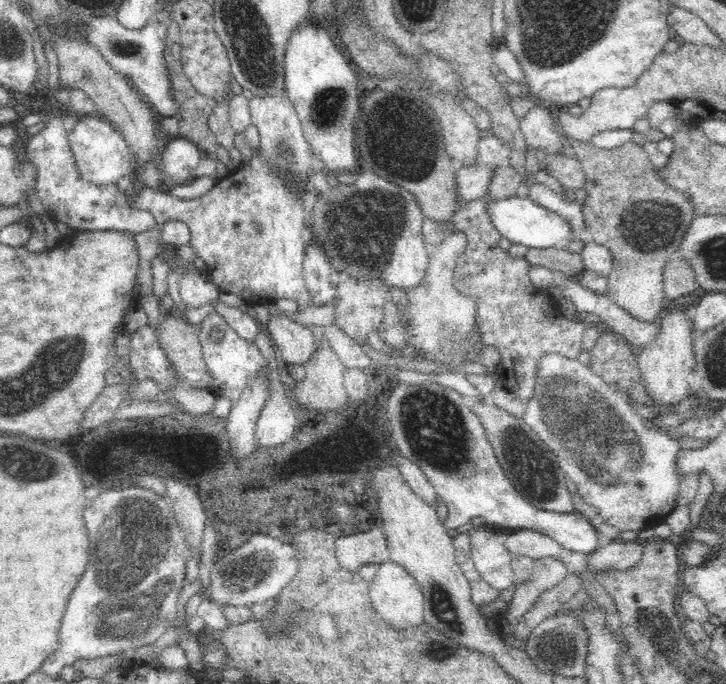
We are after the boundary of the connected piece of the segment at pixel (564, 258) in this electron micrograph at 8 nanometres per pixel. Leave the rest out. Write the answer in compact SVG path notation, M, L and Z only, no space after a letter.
M528 247L526 261L531 266L542 266L551 271L560 270L568 277L577 277L582 271L586 271L581 254L573 253L566 247Z

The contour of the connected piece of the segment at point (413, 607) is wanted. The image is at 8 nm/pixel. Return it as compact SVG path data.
M395 562L378 565L377 572L370 582L370 599L382 621L394 628L412 628L425 624L425 597L418 581L403 567Z

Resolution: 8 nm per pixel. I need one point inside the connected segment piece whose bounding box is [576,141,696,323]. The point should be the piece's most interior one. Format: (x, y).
(629, 210)

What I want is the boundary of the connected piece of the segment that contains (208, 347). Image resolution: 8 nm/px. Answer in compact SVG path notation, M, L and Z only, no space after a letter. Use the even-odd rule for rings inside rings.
M214 310L212 314L208 314L196 328L202 345L202 356L206 361L206 365L208 365L208 370L212 373L210 392L216 394L218 398L228 397L232 404L236 403L243 394L249 380L254 376L259 376L264 367L265 360L262 353L260 353L260 349L258 349L255 342L248 342L242 336L238 336L226 324L226 321L217 310ZM218 326L224 331L224 338L216 343L212 341L212 330L218 328Z

